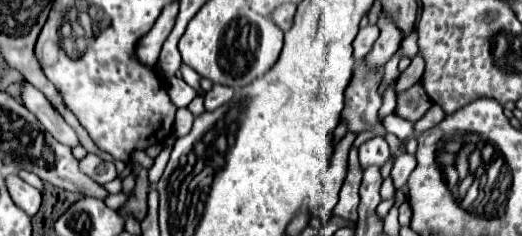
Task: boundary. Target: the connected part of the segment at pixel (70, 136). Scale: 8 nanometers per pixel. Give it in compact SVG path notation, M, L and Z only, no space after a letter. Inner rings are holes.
M31 84L23 86L23 104L37 116L37 120L45 126L45 130L61 144L65 146L79 146L79 138L75 134L75 130L63 120L63 116L51 106L51 102Z

